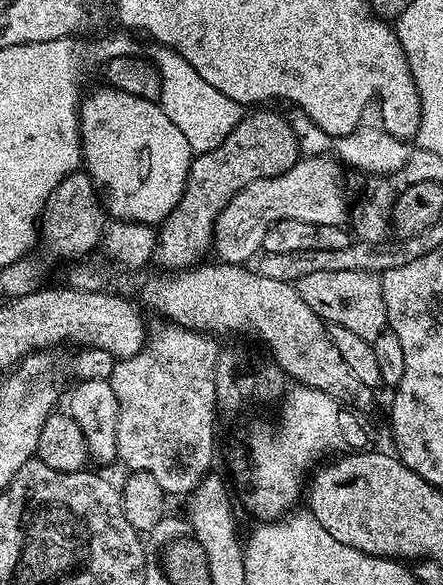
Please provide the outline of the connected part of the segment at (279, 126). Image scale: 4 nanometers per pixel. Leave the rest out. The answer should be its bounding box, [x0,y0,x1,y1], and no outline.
[155,110,299,270]

